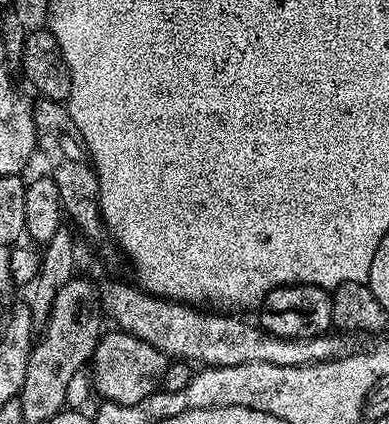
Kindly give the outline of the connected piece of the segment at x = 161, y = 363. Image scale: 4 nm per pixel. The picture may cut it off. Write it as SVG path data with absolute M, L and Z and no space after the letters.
M116 329L101 335L91 358L92 371L89 371L91 387L102 396L102 400L123 405L135 405L143 397L155 394L161 386L161 377L169 364L168 356L162 351L140 341L134 335Z

